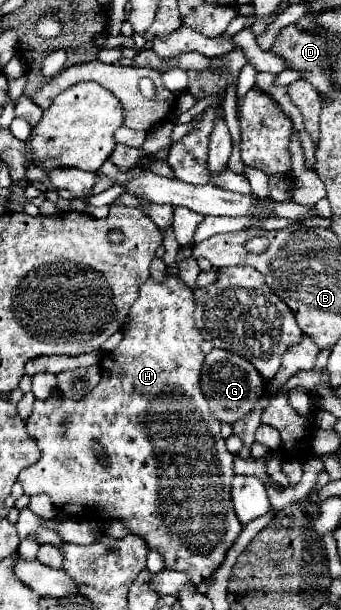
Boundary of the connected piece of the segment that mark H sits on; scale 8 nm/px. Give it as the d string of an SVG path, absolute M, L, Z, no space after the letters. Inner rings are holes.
M165 271L163 281L149 277L129 309L129 323L123 327L121 345L99 363L101 381L97 387L81 401L69 401L61 393L35 399L27 427L33 439L37 439L41 457L19 473L19 483L25 495L45 493L59 511L75 519L125 521L131 533L141 535L149 547L161 553L165 567L187 573L199 585L221 565L243 525L233 511L231 499L235 455L227 451L221 437L221 421L209 411L207 399L201 393L199 377L205 361L201 345L205 339L195 327L193 311L193 293L181 277L169 271ZM93 441L99 441L109 457L109 467L97 463Z

